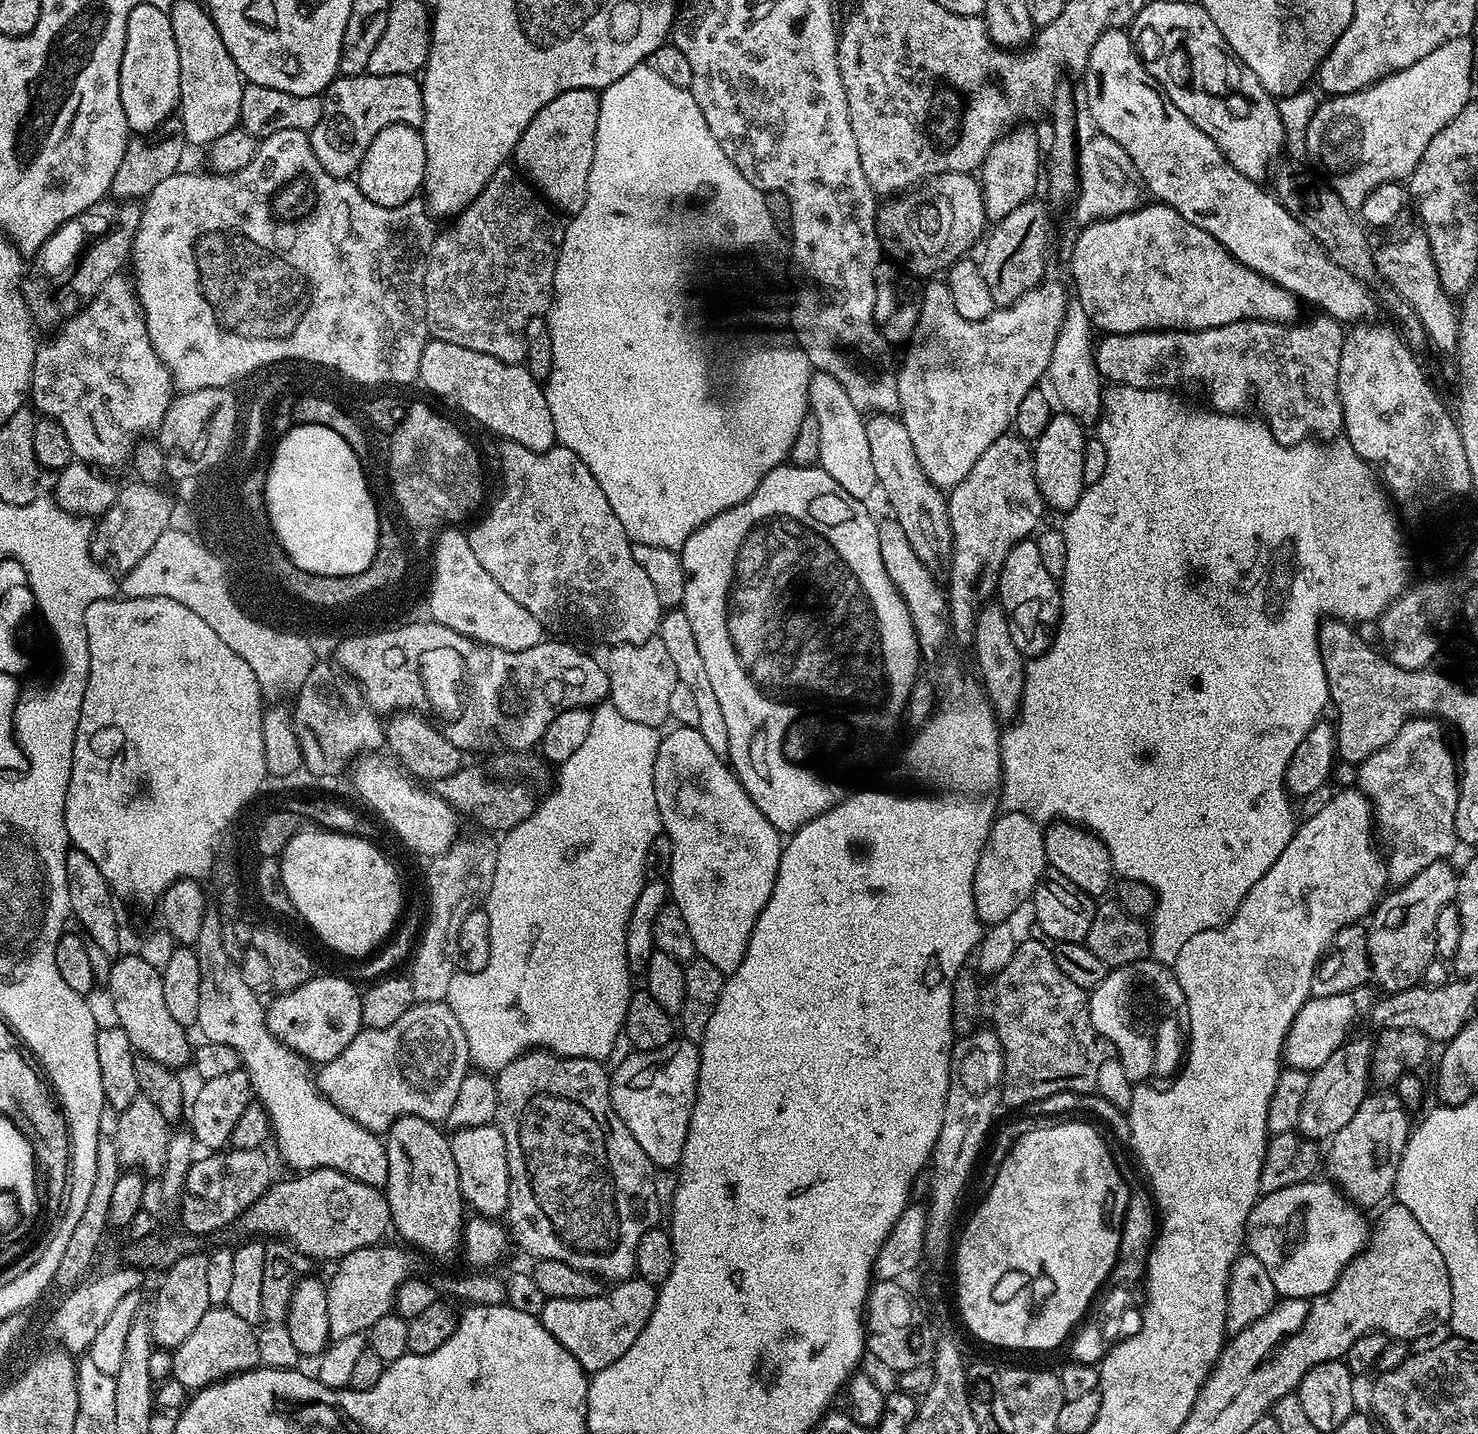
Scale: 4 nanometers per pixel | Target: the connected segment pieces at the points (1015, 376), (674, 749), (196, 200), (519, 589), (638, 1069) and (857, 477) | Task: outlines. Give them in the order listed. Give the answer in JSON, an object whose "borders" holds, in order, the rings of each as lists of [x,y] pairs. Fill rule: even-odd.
{"borders":[[[[932,278],[925,284],[928,285],[923,285],[922,288],[920,313],[918,314],[916,329],[906,345],[908,353],[905,354],[904,361],[901,362],[900,368],[898,367],[896,372],[898,402],[900,403],[898,415],[900,421],[906,426],[906,434],[910,434],[910,443],[918,462],[922,466],[922,470],[926,474],[926,478],[935,488],[950,490],[955,484],[962,482],[962,478],[966,478],[966,474],[970,474],[970,470],[974,470],[974,462],[978,462],[978,458],[982,458],[982,454],[986,454],[986,450],[990,450],[990,446],[995,440],[999,436],[1005,435],[1013,427],[1022,398],[1026,398],[1026,394],[1030,394],[1030,390],[1039,385],[1044,371],[1050,366],[1055,336],[1059,332],[1059,327],[1062,326],[1070,296],[1068,292],[1064,293],[1062,285],[1055,284],[1051,278],[1048,278],[1037,284],[1035,288],[1032,288],[1026,294],[1022,294],[1022,298],[1018,298],[1018,302],[1014,302],[1009,308],[996,308],[984,320],[967,320],[962,318],[962,314],[958,314],[958,310],[954,310],[954,302],[950,302],[950,290],[943,279]]],[[[699,728],[673,729],[661,739],[652,767],[660,826],[663,835],[674,836],[666,883],[671,903],[686,918],[696,956],[727,974],[738,970],[756,919],[774,890],[782,836],[754,806],[725,757],[710,750]],[[658,798],[696,798],[696,818],[668,810],[672,800]]],[[[278,130],[263,137],[254,158],[242,166],[242,170],[225,176],[207,175],[199,176],[196,172],[181,170],[158,182],[158,186],[154,186],[152,193],[142,201],[141,220],[133,240],[130,276],[134,281],[134,291],[140,301],[140,310],[144,313],[152,349],[170,370],[173,385],[181,393],[206,390],[207,387],[228,388],[234,385],[235,380],[243,381],[260,368],[275,363],[275,359],[281,356],[305,356],[336,364],[360,380],[407,382],[416,370],[416,363],[422,362],[422,350],[430,339],[424,301],[424,271],[426,253],[438,235],[438,227],[427,203],[417,198],[402,206],[387,208],[370,202],[355,179],[322,170],[322,162],[314,158],[308,133],[302,130]]],[[[501,439],[499,443],[500,476],[504,479],[504,489],[501,490],[497,500],[495,497],[484,524],[476,532],[473,532],[472,548],[475,549],[476,556],[479,556],[480,561],[483,561],[485,568],[488,568],[488,571],[496,576],[502,590],[506,590],[506,594],[510,594],[510,598],[514,598],[514,602],[518,602],[518,606],[526,606],[526,610],[530,610],[530,614],[534,614],[534,618],[538,618],[538,622],[544,629],[552,631],[553,628],[556,631],[553,633],[556,634],[573,632],[576,636],[593,636],[594,639],[608,644],[607,646],[641,644],[646,640],[653,639],[657,635],[662,615],[658,593],[654,591],[650,577],[642,570],[642,566],[638,566],[638,562],[634,562],[633,541],[629,540],[622,522],[618,522],[618,514],[614,514],[610,502],[606,502],[606,494],[602,494],[602,486],[598,486],[594,474],[590,474],[588,467],[568,448],[556,446],[553,447],[550,454],[545,454],[530,450],[513,440]]],[[[674,1038],[658,1050],[633,1051],[631,1055],[611,1069],[612,1105],[653,1165],[660,1170],[675,1169],[682,1158],[682,1146],[686,1146],[690,1114],[696,1101],[700,1049],[693,1041]]],[[[813,371],[812,378],[808,381],[807,386],[810,414],[814,418],[818,418],[819,467],[824,468],[826,474],[830,474],[830,478],[834,478],[834,482],[838,482],[838,486],[842,486],[842,490],[846,490],[846,494],[867,501],[868,495],[874,490],[877,491],[878,485],[874,474],[874,461],[870,458],[870,442],[866,439],[865,413],[856,409],[854,402],[850,402],[846,390],[842,390],[838,378],[834,378],[829,372]]]]}

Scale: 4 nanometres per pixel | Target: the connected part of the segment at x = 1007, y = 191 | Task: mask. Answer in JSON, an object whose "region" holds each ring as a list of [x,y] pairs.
{"region":[[[1017,126],[1005,132],[994,142],[978,169],[980,188],[984,192],[984,209],[989,221],[1006,218],[1010,210],[1018,210],[1022,202],[1037,195],[1036,183],[1042,180],[1042,144],[1040,148],[1039,138],[1028,128],[1031,127]]]}

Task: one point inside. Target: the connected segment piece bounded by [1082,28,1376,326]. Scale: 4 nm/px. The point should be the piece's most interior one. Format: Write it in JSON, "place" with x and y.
{"place":[1181,166]}

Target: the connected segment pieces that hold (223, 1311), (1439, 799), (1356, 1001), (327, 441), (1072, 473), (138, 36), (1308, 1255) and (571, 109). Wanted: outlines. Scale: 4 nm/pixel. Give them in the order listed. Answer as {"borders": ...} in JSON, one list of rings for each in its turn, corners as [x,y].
{"borders":[[[[213,1306],[202,1314],[198,1326],[172,1352],[174,1366],[171,1379],[176,1380],[185,1390],[199,1390],[217,1380],[227,1380],[230,1376],[239,1376],[242,1372],[260,1364],[258,1358],[257,1329],[251,1324],[242,1322],[234,1310],[227,1306]]],[[[1418,716],[1407,720],[1389,744],[1370,754],[1354,772],[1354,780],[1359,791],[1367,796],[1372,804],[1374,828],[1379,839],[1388,843],[1386,863],[1388,878],[1393,885],[1404,884],[1414,874],[1426,870],[1431,863],[1447,861],[1451,852],[1458,848],[1456,839],[1456,811],[1460,793],[1458,760],[1454,748],[1444,741],[1445,725],[1439,719]]],[[[1375,987],[1355,988],[1346,994],[1330,994],[1329,996],[1312,996],[1298,1010],[1294,1022],[1284,1040],[1283,1063],[1290,1068],[1297,1068],[1309,1074],[1316,1071],[1334,1050],[1338,1050],[1349,1039],[1348,1030],[1356,1020],[1359,1012],[1367,1013],[1378,999]]],[[[296,424],[292,429],[281,438],[276,444],[276,453],[272,456],[272,465],[266,470],[266,478],[269,481],[268,498],[271,505],[272,520],[275,521],[277,532],[280,533],[280,539],[284,540],[289,552],[295,556],[295,560],[299,561],[304,568],[315,569],[320,572],[353,572],[356,574],[365,571],[370,566],[372,559],[376,553],[373,551],[375,547],[376,523],[375,516],[372,513],[373,500],[372,489],[369,488],[368,479],[364,475],[363,466],[354,454],[354,450],[350,448],[343,440],[340,434],[334,434],[334,430],[330,430],[321,424]]],[[[1057,411],[1042,430],[1042,434],[1034,441],[1032,468],[1036,471],[1036,481],[1040,497],[1049,509],[1057,508],[1060,514],[1067,514],[1074,506],[1078,506],[1078,498],[1082,498],[1086,487],[1082,478],[1082,458],[1086,428],[1075,417],[1064,411]]],[[[142,2],[138,6],[134,6],[134,10],[130,10],[128,15],[126,46],[122,50],[122,66],[120,67],[120,97],[129,129],[136,134],[155,132],[177,111],[180,103],[178,46],[174,42],[174,30],[170,30],[170,18],[167,11],[159,9],[149,2]]],[[[1313,1178],[1298,1186],[1286,1186],[1286,1190],[1263,1193],[1244,1224],[1244,1242],[1251,1256],[1265,1266],[1277,1293],[1290,1300],[1325,1296],[1338,1282],[1342,1270],[1346,1270],[1348,1263],[1368,1242],[1370,1220],[1363,1215],[1367,1216],[1335,1184],[1324,1178]]],[[[595,89],[570,90],[547,103],[523,130],[512,153],[528,182],[559,211],[576,215],[586,202],[596,145],[600,97]]]]}

